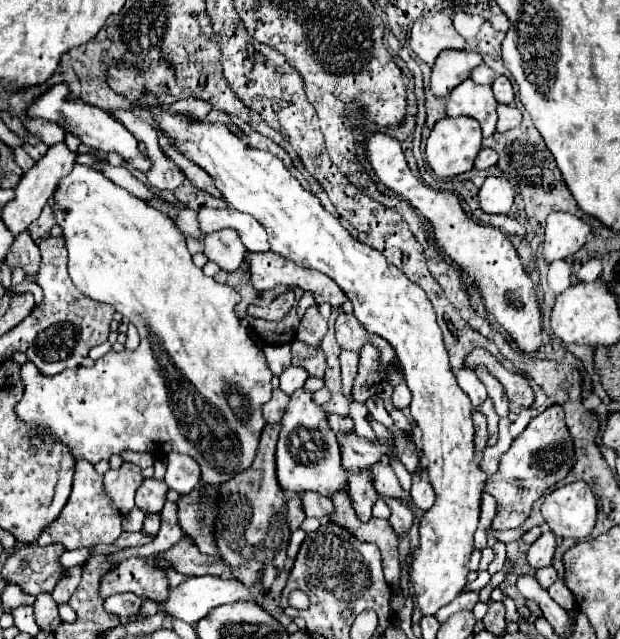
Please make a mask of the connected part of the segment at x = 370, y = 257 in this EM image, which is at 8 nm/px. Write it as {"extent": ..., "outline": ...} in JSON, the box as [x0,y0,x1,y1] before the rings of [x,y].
{"extent":[109,65,487,616],"outline":[[[123,65],[109,67],[109,85],[115,93],[125,95],[133,101],[139,101],[151,113],[151,117],[155,121],[155,129],[159,129],[167,137],[171,137],[177,143],[177,151],[181,151],[187,159],[191,159],[193,163],[203,167],[213,177],[217,189],[223,193],[223,199],[233,209],[253,215],[267,229],[269,245],[271,245],[273,253],[279,253],[281,257],[293,261],[299,267],[315,269],[315,271],[321,271],[327,277],[331,277],[341,287],[341,291],[347,295],[347,299],[353,303],[353,313],[359,319],[359,323],[369,333],[383,337],[395,349],[397,361],[405,373],[405,383],[413,395],[411,405],[409,405],[411,419],[423,433],[421,449],[427,457],[429,481],[437,495],[435,505],[429,511],[425,511],[425,515],[421,519],[419,547],[417,547],[417,551],[413,551],[413,563],[409,567],[409,577],[411,577],[413,591],[415,591],[415,605],[421,610],[422,616],[435,614],[433,612],[438,610],[438,605],[449,603],[455,597],[455,593],[459,593],[465,585],[465,577],[469,573],[467,563],[473,553],[473,533],[479,523],[481,493],[485,489],[487,477],[477,467],[477,455],[475,455],[475,447],[473,447],[475,429],[471,423],[471,401],[469,401],[467,393],[455,381],[455,375],[451,373],[447,349],[441,339],[441,329],[437,325],[433,305],[429,303],[425,291],[417,283],[413,283],[409,277],[405,277],[397,267],[393,267],[393,263],[387,263],[387,259],[383,257],[381,251],[353,239],[351,233],[339,223],[339,219],[335,219],[331,213],[327,213],[321,207],[319,199],[311,191],[303,189],[301,183],[287,171],[283,161],[277,159],[275,155],[271,155],[267,151],[245,147],[245,143],[237,135],[233,135],[227,129],[227,125],[223,125],[223,123],[201,123],[201,121],[191,123],[183,115],[159,109],[155,105],[155,99],[143,95],[143,91],[141,91],[143,79],[137,69],[123,67]]]}

